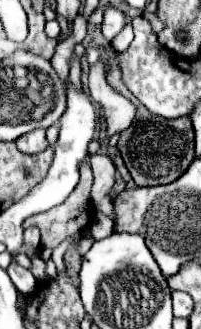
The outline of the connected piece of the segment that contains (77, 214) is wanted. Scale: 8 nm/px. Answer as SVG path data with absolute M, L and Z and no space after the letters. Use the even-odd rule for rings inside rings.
M88 156L88 158L84 158L84 162L80 166L80 182L72 190L72 194L60 206L48 210L48 212L42 212L42 214L32 215L23 222L24 229L31 226L40 228L40 244L42 244L42 248L56 248L66 238L74 238L74 242L70 244L70 248L64 254L64 262L66 262L66 266L72 266L72 270L76 270L76 274L80 272L80 254L76 250L78 236L80 236L80 232L84 232L88 228L88 224L92 222L92 216L94 216L92 206L90 206L90 188L92 188L92 170L90 170L90 156ZM88 206L90 206L90 214L88 214Z

